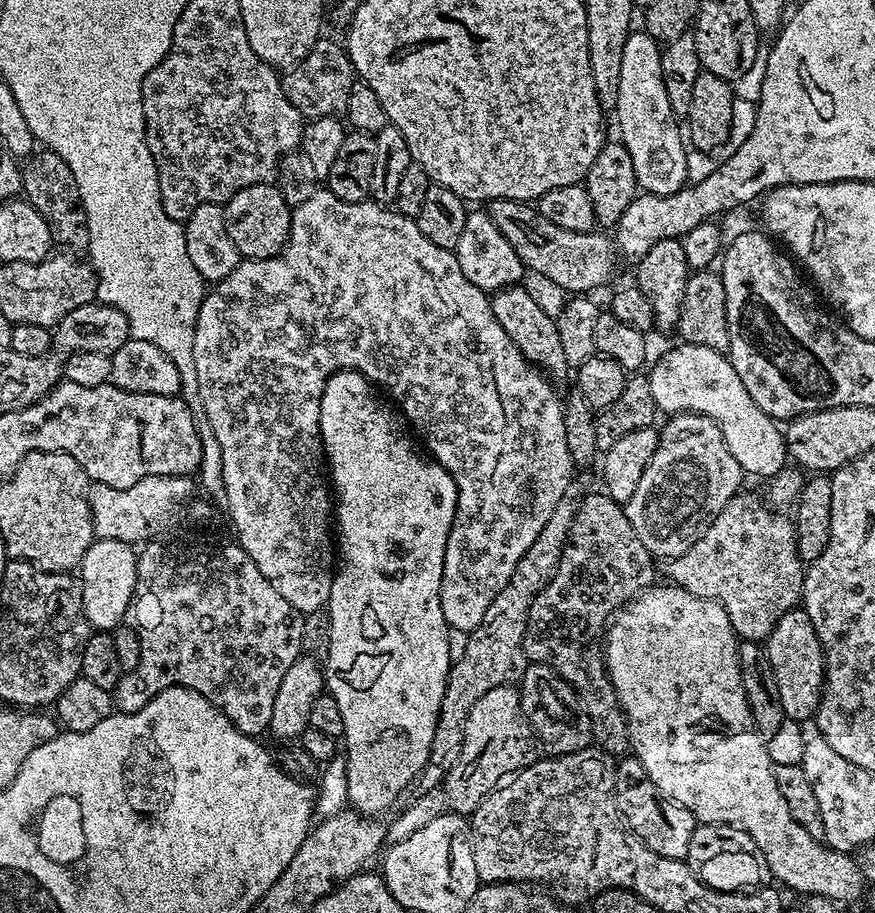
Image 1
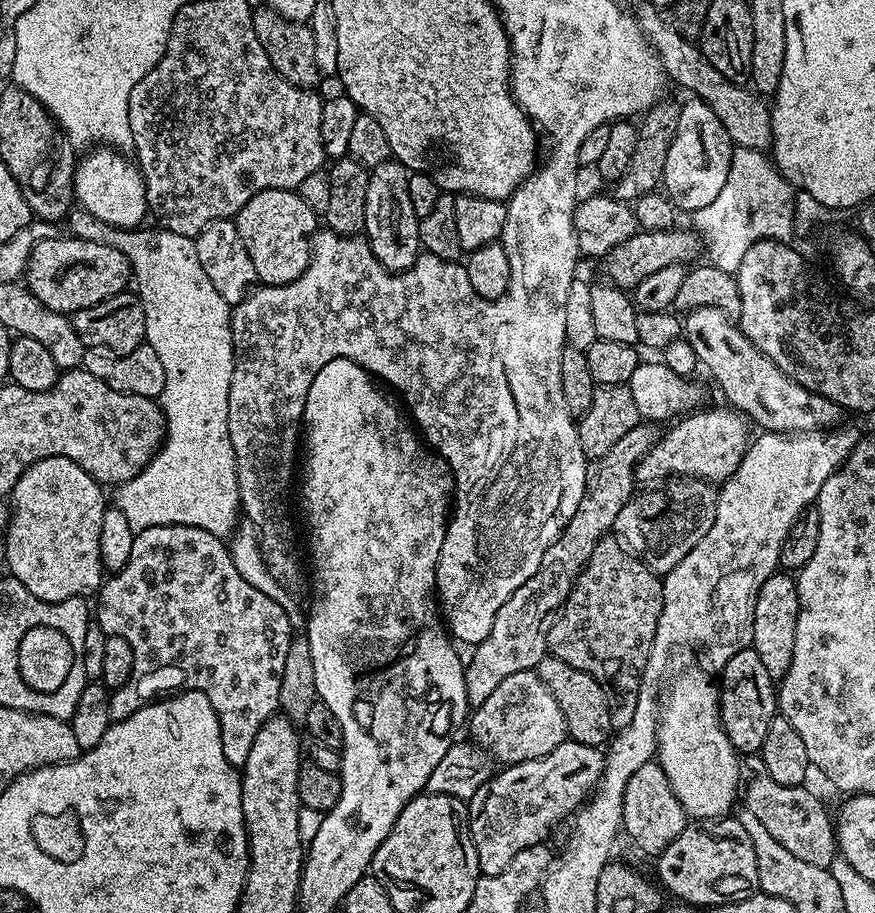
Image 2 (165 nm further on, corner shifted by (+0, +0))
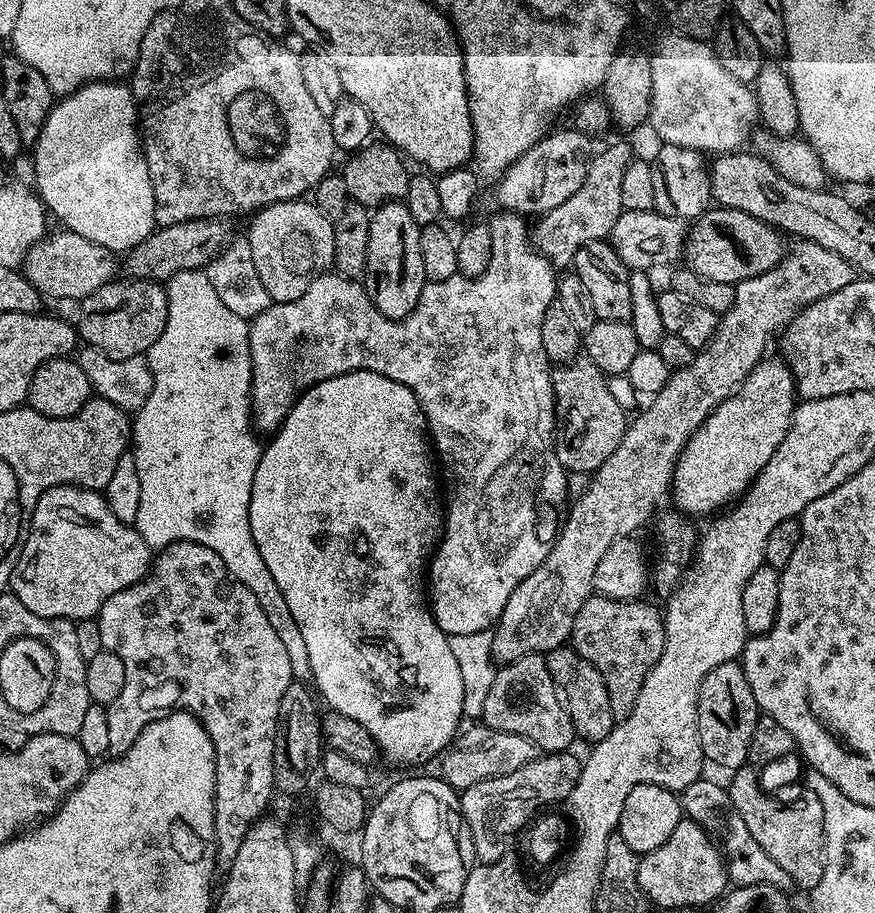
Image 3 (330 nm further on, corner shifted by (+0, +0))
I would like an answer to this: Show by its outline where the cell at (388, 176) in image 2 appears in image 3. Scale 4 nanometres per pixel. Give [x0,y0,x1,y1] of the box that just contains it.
[362,202,426,320]

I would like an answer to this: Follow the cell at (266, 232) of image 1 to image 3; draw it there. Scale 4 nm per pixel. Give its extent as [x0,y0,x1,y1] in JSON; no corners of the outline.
[246,199,333,304]

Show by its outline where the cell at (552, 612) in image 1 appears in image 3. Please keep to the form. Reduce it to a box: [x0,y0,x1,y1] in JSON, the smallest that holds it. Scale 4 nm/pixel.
[570,594,664,722]

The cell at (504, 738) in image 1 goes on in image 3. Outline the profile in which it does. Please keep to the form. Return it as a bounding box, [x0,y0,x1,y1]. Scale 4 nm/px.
[482,655,578,754]

